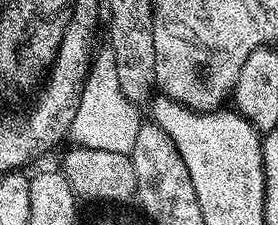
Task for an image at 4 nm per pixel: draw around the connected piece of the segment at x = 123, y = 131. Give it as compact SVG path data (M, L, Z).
M103 46L100 52L98 49L91 57L91 68L87 71L85 86L81 90L81 102L77 102L77 114L73 114L70 143L89 150L113 150L113 154L131 153L141 123L139 108L140 105L127 98L125 90L121 90L113 50L110 46Z

